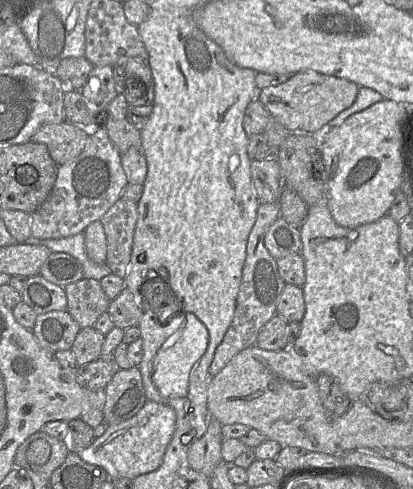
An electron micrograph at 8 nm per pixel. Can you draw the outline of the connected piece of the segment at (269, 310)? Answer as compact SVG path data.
M279 201L259 205L255 224L247 240L246 258L236 297L233 319L215 351L209 368L211 376L218 374L239 352L256 346L261 328L277 313L279 297L286 283L279 274L276 259L265 246L264 238L270 226L279 217L281 217Z

